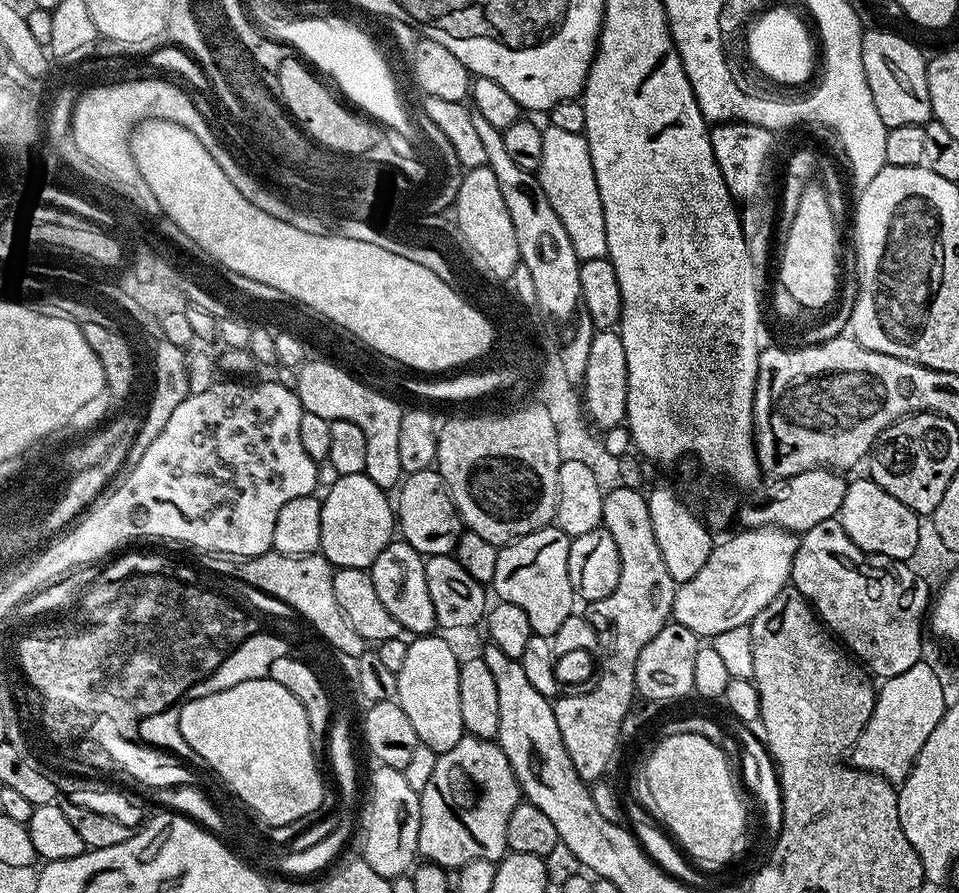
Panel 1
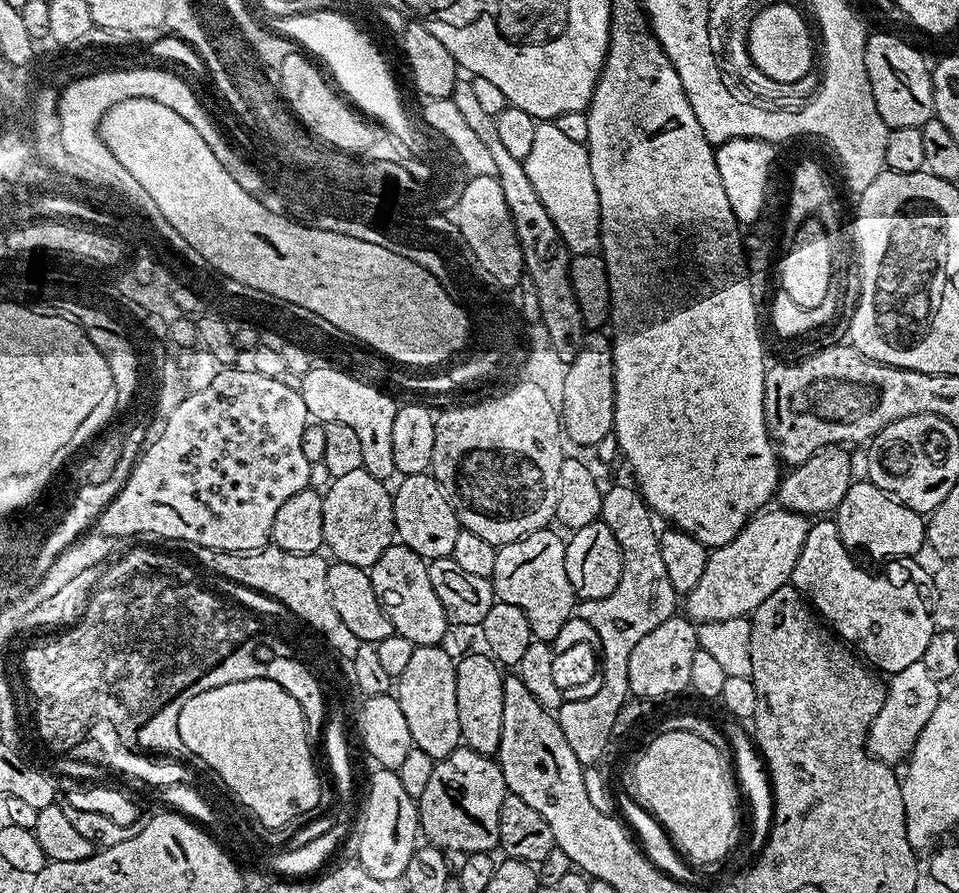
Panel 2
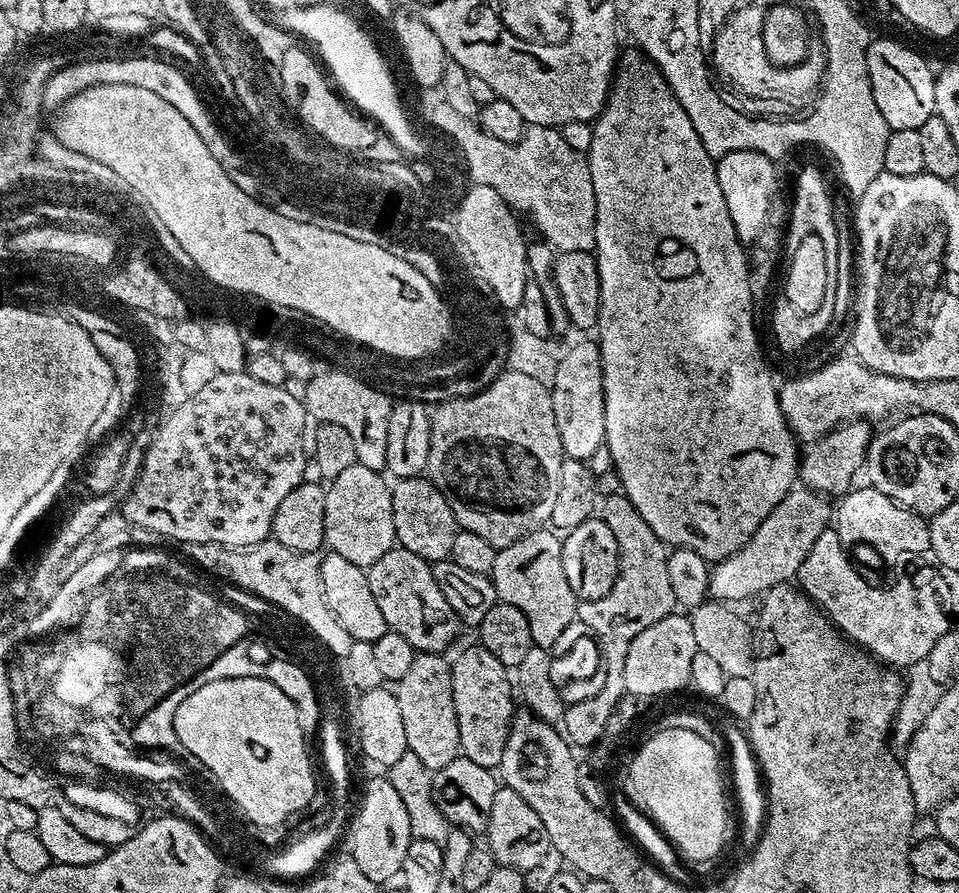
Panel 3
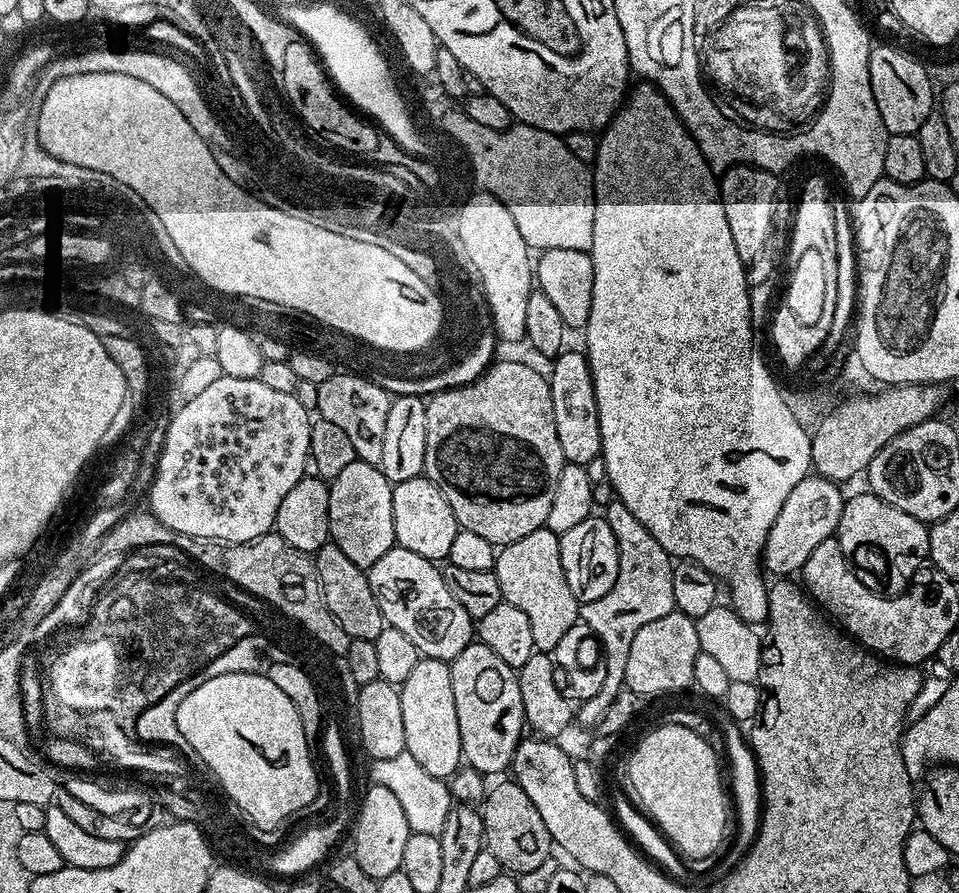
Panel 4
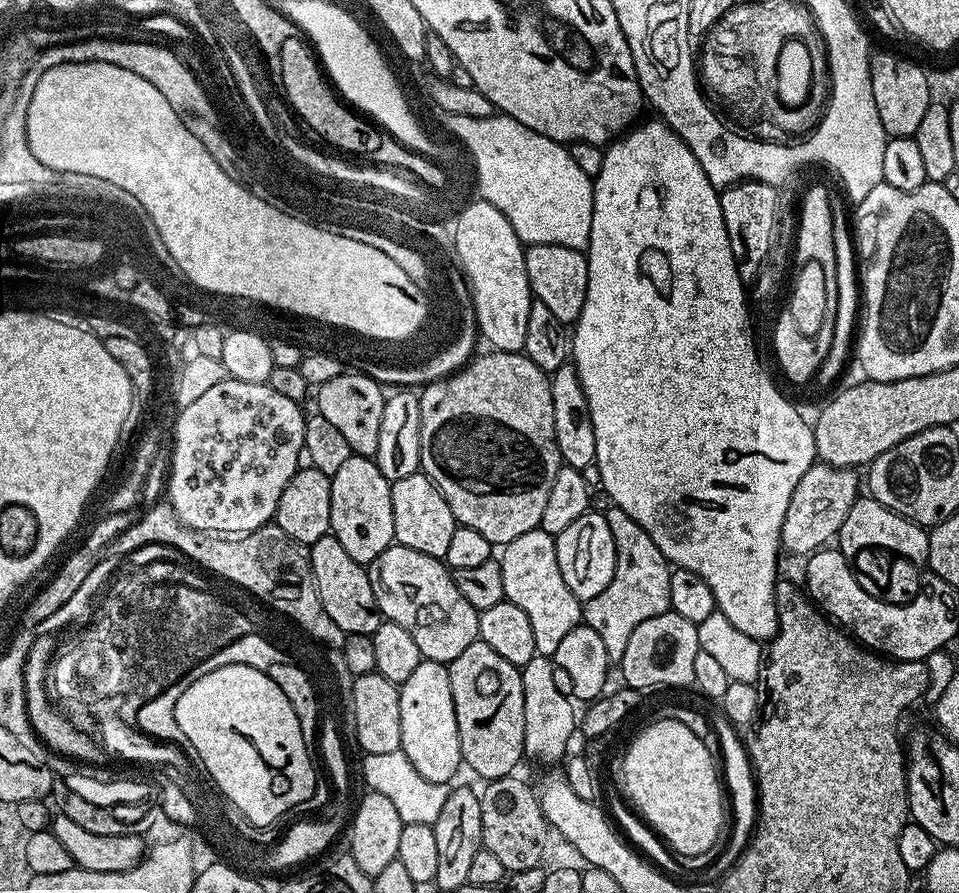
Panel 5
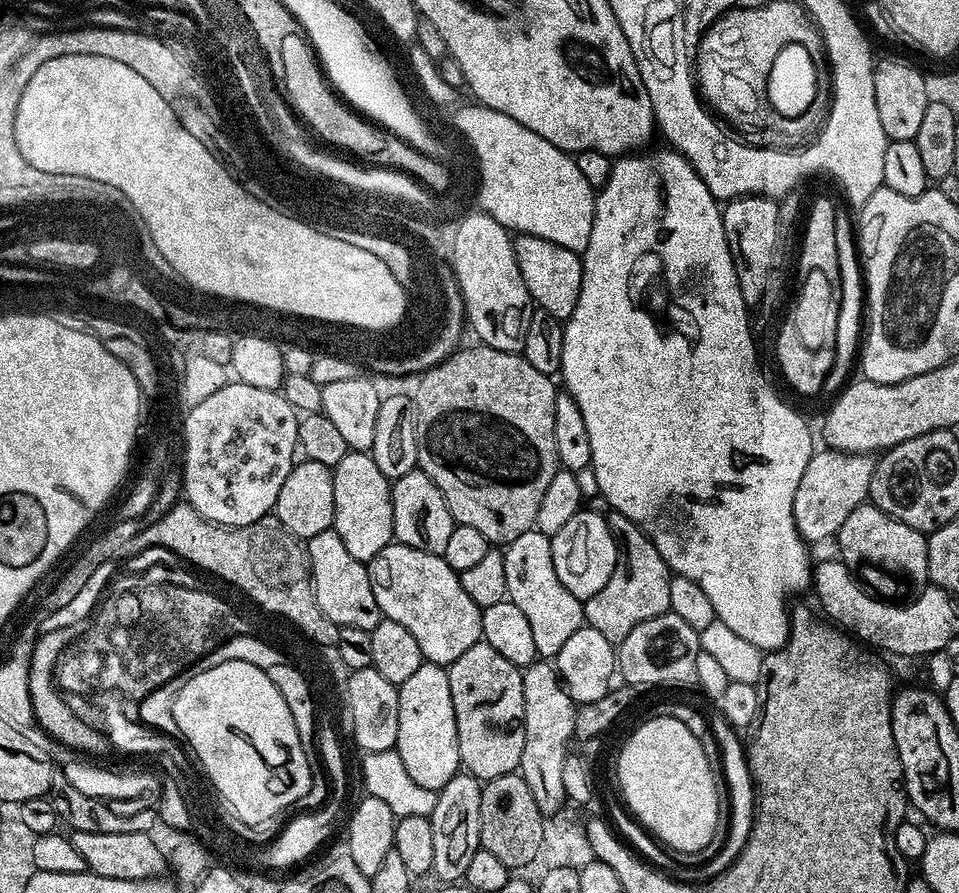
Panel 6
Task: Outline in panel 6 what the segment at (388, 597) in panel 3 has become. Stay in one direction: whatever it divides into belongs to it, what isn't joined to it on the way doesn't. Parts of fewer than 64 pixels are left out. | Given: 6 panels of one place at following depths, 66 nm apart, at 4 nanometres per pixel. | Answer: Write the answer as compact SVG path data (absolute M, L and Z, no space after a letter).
M393 542L378 550L375 558L367 561L367 565L370 586L374 590L374 598L381 613L387 619L406 626L406 630L414 634L414 639L418 642L418 650L422 650L427 663L450 665L458 658L462 658L462 654L466 654L470 646L481 643L482 609L470 599L470 594L466 594L466 590L462 590L460 573L446 563L443 555L426 550L414 550L405 544Z

